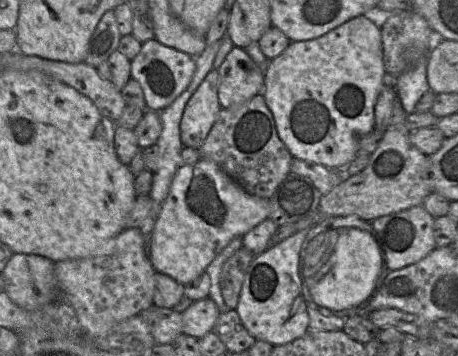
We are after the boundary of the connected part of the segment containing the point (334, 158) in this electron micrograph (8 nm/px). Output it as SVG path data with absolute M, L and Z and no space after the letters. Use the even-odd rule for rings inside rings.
M359 16L319 38L290 42L279 56L268 62L262 95L273 115L279 138L294 158L345 169L358 153L359 138L375 127L374 107L387 78L381 27L366 16Z

